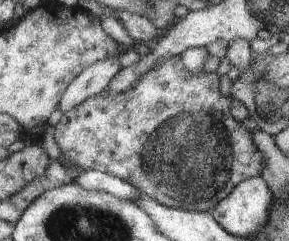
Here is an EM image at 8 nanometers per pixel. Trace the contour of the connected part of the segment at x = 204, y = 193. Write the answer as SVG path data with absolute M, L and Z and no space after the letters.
M178 57L169 58L164 64L155 69L150 69L145 75L142 75L140 82L129 91L112 95L106 90L91 96L81 102L78 106L67 110L55 126L55 140L62 152L62 158L67 165L75 164L81 171L100 170L104 174L112 174L122 178L138 188L142 194L152 197L160 204L167 207L186 209L189 211L209 211L213 209L219 200L222 200L239 183L247 178L258 176L265 168L265 158L261 150L255 146L253 134L237 121L230 112L230 103L232 96L220 93L219 74L214 72L196 71L191 73L180 62Z

